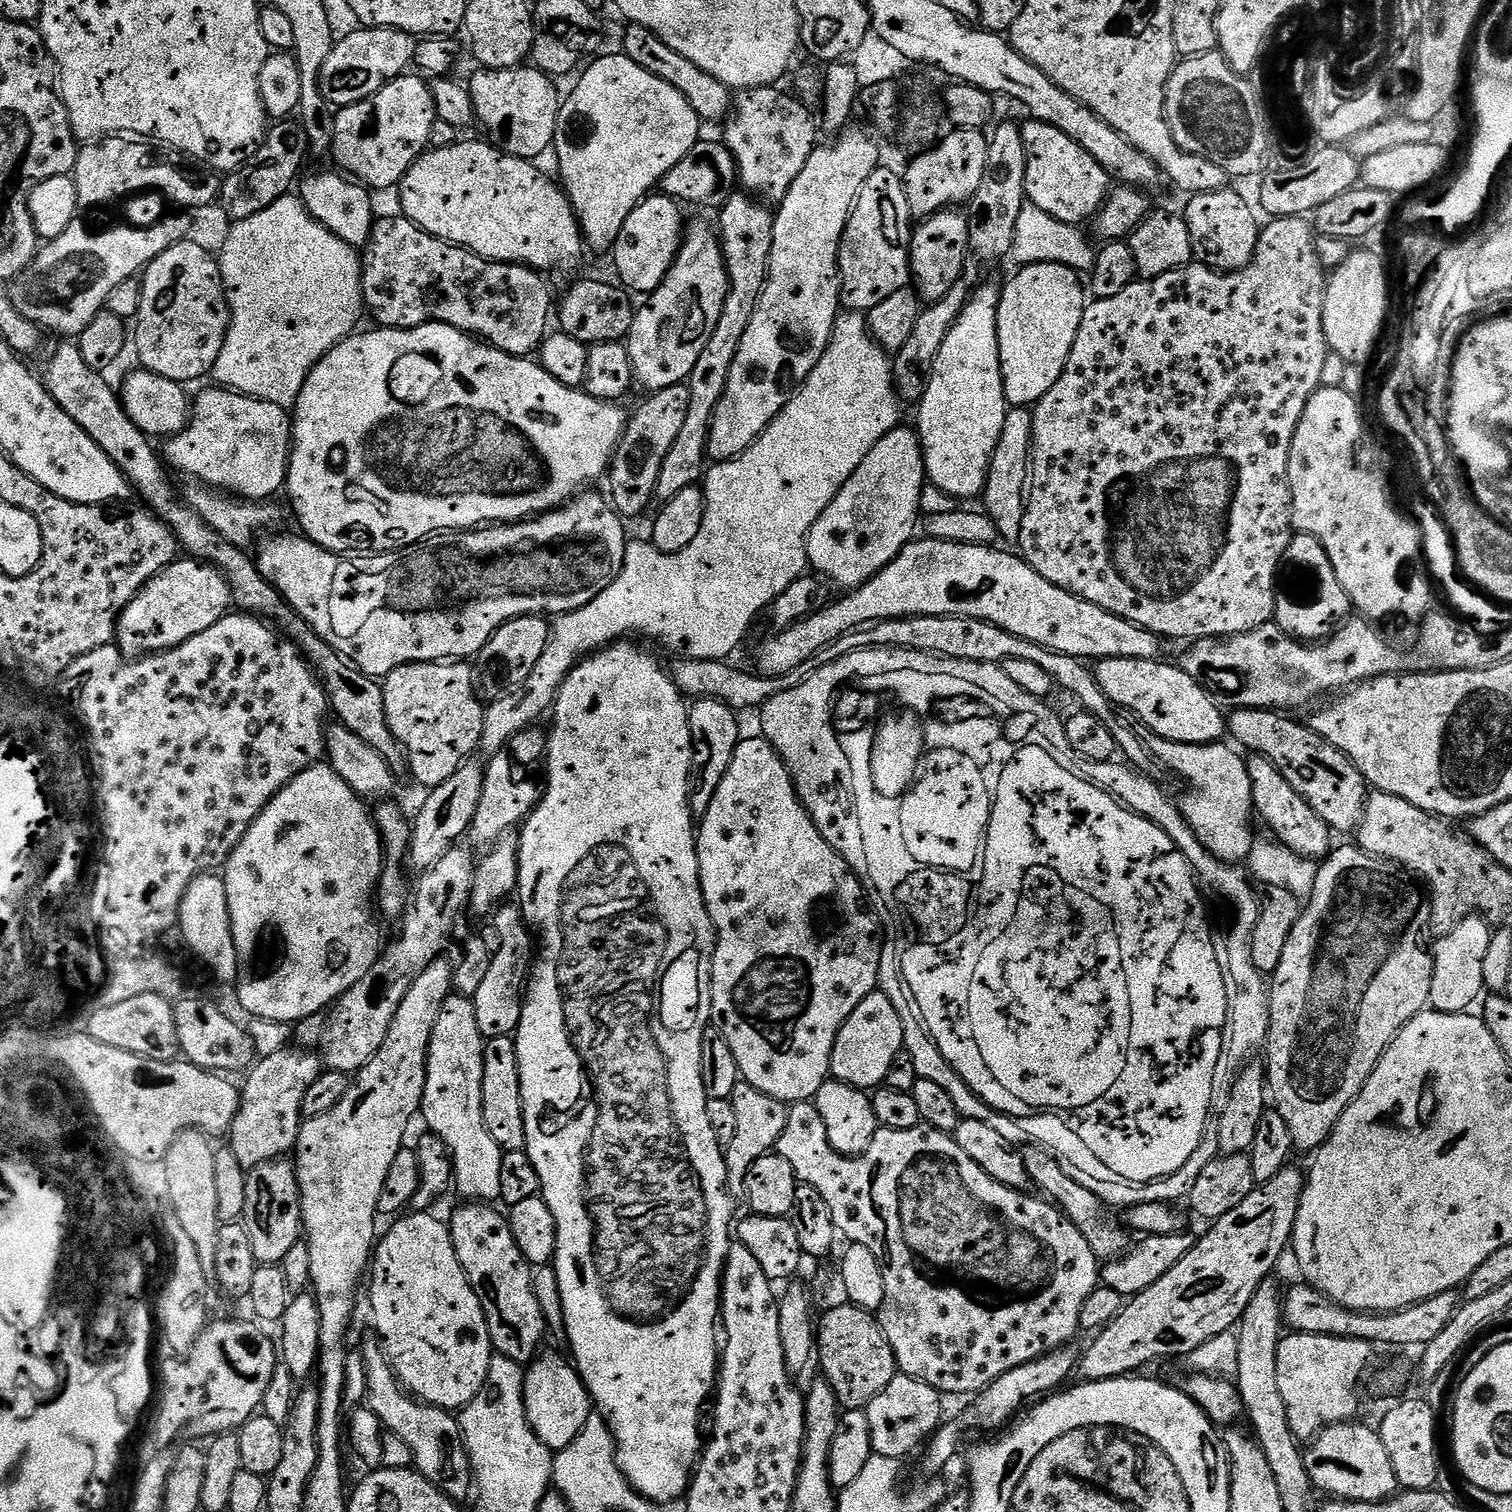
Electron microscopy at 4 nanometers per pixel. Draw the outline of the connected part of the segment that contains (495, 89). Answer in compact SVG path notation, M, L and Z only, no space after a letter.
M535 66L518 68L481 67L466 87L472 95L479 127L488 131L487 139L508 156L535 161L553 147L558 126L562 92L555 88L553 77Z

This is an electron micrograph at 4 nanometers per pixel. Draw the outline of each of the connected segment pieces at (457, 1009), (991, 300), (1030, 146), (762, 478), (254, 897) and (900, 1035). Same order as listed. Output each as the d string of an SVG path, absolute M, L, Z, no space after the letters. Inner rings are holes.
M453 994L448 997L434 1026L432 1040L428 1043L428 1073L422 1094L419 1115L431 1135L436 1136L448 1148L452 1157L452 1178L455 1195L468 1202L496 1202L502 1190L502 1158L504 1153L490 1138L484 1121L482 1106L482 1070L484 1069L484 1045L486 1037L478 1030L476 1005L469 997Z
M981 283L968 297L968 305L962 310L958 322L946 334L942 350L928 375L926 394L918 401L920 413L916 416L915 431L920 433L920 444L924 447L925 477L940 492L948 496L957 496L968 500L971 496L979 497L988 481L988 471L998 438L1002 438L1002 426L1006 422L1009 402L1004 397L1003 371L999 362L998 310L1001 289Z
M1029 119L1027 123L1020 130L1026 146L1024 194L1027 203L1038 206L1038 210L1046 210L1046 214L1058 218L1058 222L1080 226L1083 220L1091 221L1108 199L1108 171L1098 166L1098 162L1074 142L1074 138L1062 134L1062 130L1041 120Z
M841 314L837 316L836 325L832 331L832 341L828 344L826 354L822 354L818 366L814 366L814 370L810 370L810 374L800 385L796 395L774 417L768 429L761 434L760 439L755 440L745 452L740 456L735 456L733 460L713 463L707 469L702 481L704 517L702 518L702 530L698 530L698 538L694 538L694 542L690 542L690 546L686 546L686 550L656 554L653 555L653 560L640 560L639 542L629 539L624 545L624 565L614 578L614 582L610 582L610 586L606 586L606 590L599 592L593 600L586 602L586 606L582 606L573 612L566 612L563 616L555 617L550 624L548 645L546 650L542 650L542 658L538 658L538 666L534 666L534 674L530 674L530 678L526 678L523 686L516 689L511 696L503 696L493 700L485 707L479 751L491 754L502 750L510 742L510 738L514 738L514 734L533 727L537 723L536 719L543 712L545 715L545 712L556 703L556 695L562 686L562 682L568 677L569 672L580 663L581 659L613 642L620 642L625 638L636 638L636 635L649 636L650 639L657 640L662 647L669 648L674 654L672 656L676 658L727 661L729 659L728 655L747 638L748 631L751 630L752 623L756 620L756 615L759 612L761 615L767 610L774 602L774 598L778 598L778 594L782 594L782 590L786 590L786 586L790 586L790 582L794 582L805 575L806 569L809 567L808 532L814 526L814 522L818 522L822 510L826 510L826 506L830 506L830 502L834 502L838 490L842 490L842 486L848 481L850 474L854 474L854 470L858 470L858 466L862 466L862 458L866 458L866 454L870 454L870 450L874 450L874 446L878 446L878 442L882 442L882 438L886 438L886 434L890 434L890 430L894 430L901 423L900 407L902 407L902 401L896 393L896 383L892 381L892 360L889 353L885 352L873 340L872 333L868 330L867 319L860 314Z
M327 762L313 764L305 772L295 776L264 807L262 814L258 814L258 818L250 826L250 830L246 830L242 842L238 842L236 849L229 854L228 863L222 868L222 875L226 886L226 898L230 902L230 920L240 967L234 981L234 989L236 988L236 996L240 999L241 1006L249 1012L247 1014L249 1017L291 1025L307 1021L312 1018L308 1016L314 1015L315 1012L323 1013L329 1006L335 1005L336 1001L354 986L354 982L366 978L370 966L374 966L374 962L380 958L382 943L380 944L380 928L376 925L374 897L378 892L380 876L386 867L386 857L380 831L376 828L373 813L370 808L368 812L367 807L369 808L369 805L360 795L350 790L350 786L342 782L342 778L338 778L331 764Z
M883 990L871 992L854 1006L854 1014L850 1014L842 1030L838 1030L830 1058L831 1079L841 1080L855 1088L875 1090L887 1081L890 1070L904 1051L904 1027L894 1002L890 1002Z

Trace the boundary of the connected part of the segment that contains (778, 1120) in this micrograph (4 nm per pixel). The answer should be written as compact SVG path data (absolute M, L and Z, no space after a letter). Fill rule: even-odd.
M743 1082L734 1086L731 1102L736 1116L736 1136L725 1151L724 1161L728 1171L728 1193L733 1198L740 1198L744 1196L746 1174L750 1166L754 1166L758 1158L769 1155L775 1149L778 1138L782 1138L782 1130L786 1130L789 1105Z

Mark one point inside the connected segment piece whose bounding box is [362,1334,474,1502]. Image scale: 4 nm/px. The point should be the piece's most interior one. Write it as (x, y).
(436, 1442)

